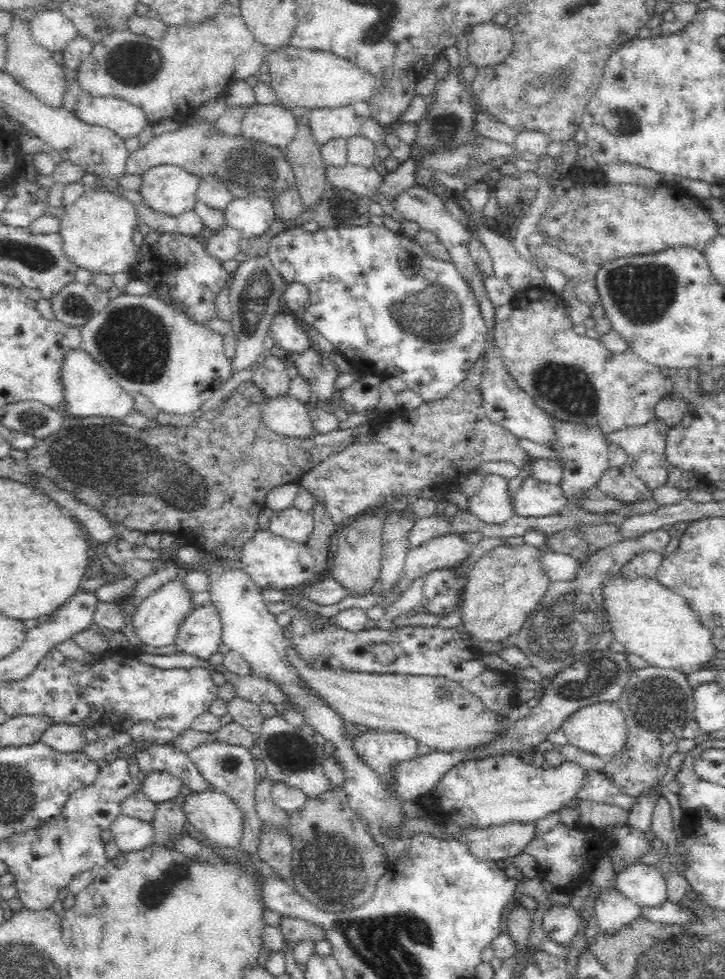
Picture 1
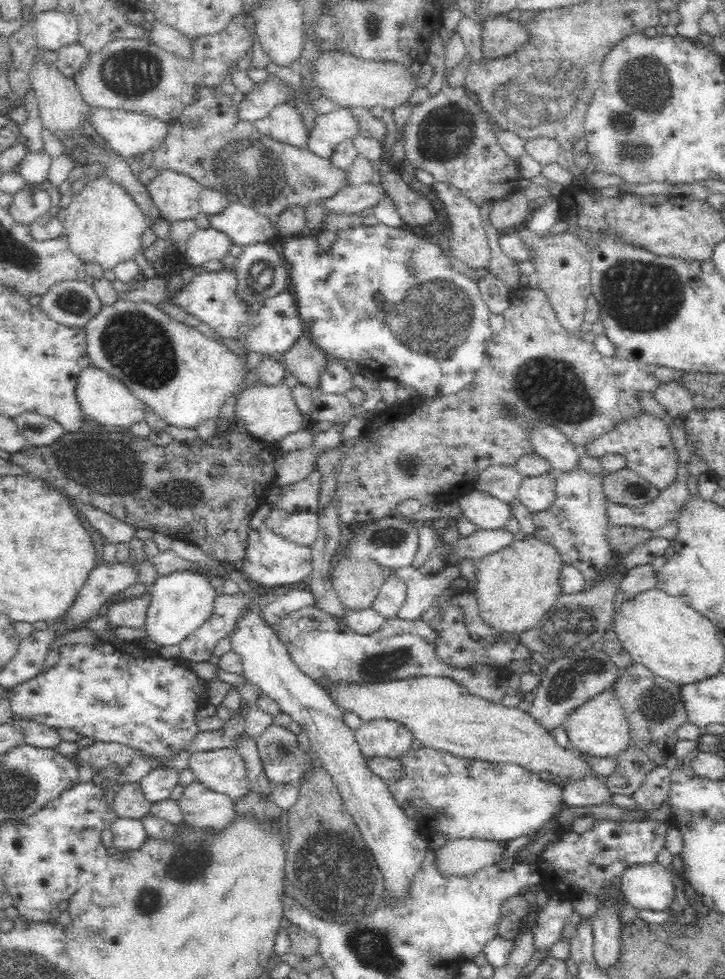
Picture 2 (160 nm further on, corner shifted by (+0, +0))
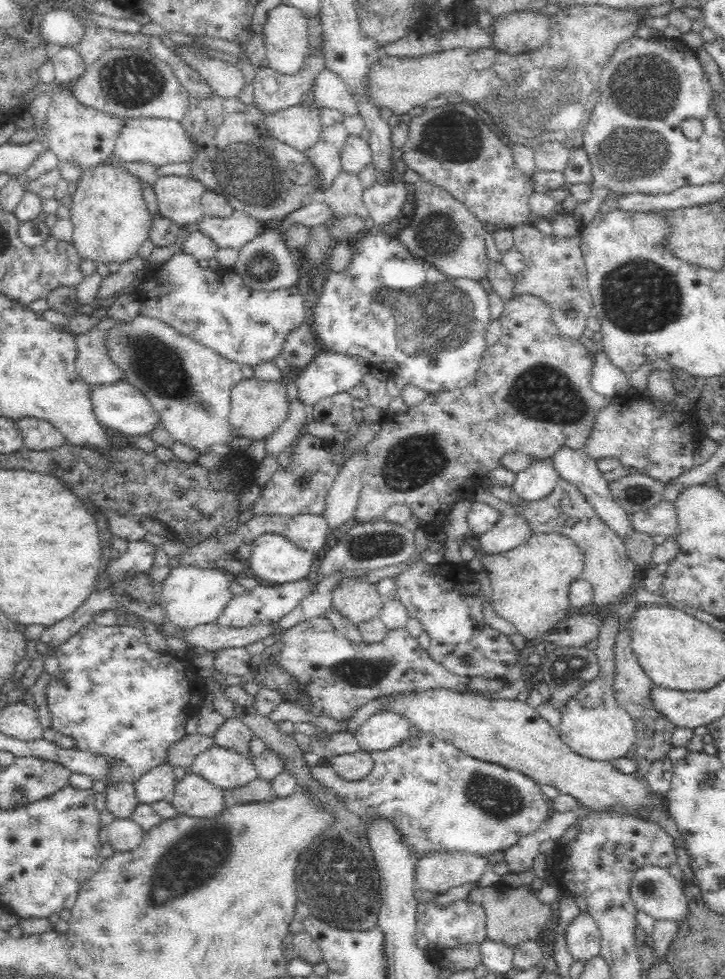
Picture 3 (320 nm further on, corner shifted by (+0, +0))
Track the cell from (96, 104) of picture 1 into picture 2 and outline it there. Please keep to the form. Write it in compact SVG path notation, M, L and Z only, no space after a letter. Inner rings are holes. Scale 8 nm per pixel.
M89 107L89 120L91 126L98 132L107 144L116 149L122 156L134 157L154 150L160 145L164 136L168 134L170 124L162 122L143 112L126 111L123 108Z

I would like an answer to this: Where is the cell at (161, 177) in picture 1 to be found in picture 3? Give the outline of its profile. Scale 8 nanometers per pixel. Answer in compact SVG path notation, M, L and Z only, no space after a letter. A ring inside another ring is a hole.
M158 176L153 190L160 214L180 226L198 222L203 216L201 198L207 188L191 176Z

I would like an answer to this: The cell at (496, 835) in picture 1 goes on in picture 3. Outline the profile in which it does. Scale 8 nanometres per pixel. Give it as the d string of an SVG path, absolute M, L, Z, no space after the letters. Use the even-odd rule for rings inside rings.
M468 850L428 852L417 863L417 886L435 894L449 888L474 883L488 866L487 857Z

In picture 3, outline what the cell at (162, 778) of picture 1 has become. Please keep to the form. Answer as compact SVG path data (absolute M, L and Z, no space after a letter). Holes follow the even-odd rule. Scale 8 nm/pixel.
M162 764L145 774L134 783L134 787L141 804L152 805L163 799L169 799L175 792L178 780L174 768Z

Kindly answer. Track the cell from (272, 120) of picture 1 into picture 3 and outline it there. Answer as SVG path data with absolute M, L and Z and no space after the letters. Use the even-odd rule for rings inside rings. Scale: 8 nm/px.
M300 103L264 114L264 122L270 136L303 153L318 140L322 126L319 108L308 108Z

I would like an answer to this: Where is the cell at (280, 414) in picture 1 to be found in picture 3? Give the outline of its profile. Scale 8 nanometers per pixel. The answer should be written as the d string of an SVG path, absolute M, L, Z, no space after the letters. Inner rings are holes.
M253 377L234 386L228 420L239 436L253 442L266 441L266 438L270 438L272 432L288 418L290 402L286 382L286 380L265 382Z

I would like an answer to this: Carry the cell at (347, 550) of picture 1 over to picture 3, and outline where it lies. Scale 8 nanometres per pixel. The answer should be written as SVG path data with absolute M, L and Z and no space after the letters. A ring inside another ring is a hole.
M342 580L332 592L332 606L358 624L378 617L385 597L378 593L376 584L364 580Z

